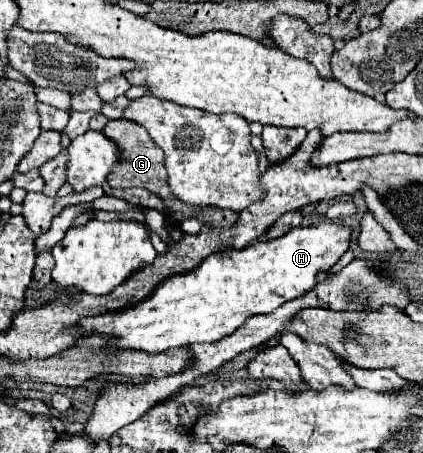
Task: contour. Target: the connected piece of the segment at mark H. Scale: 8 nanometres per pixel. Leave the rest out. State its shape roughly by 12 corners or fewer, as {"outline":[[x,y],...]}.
{"outline":[[301,226],[79,320],[109,348],[215,342],[303,296],[351,228]]}

